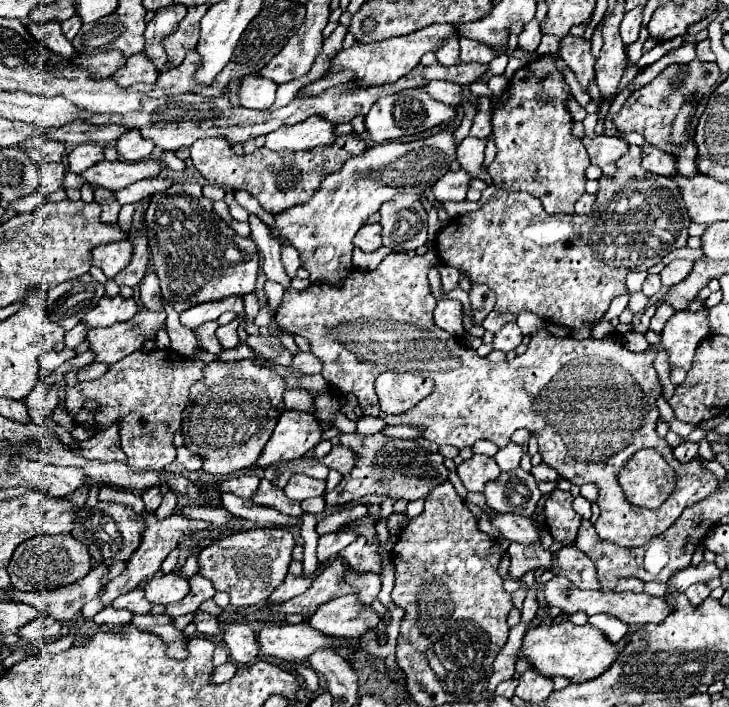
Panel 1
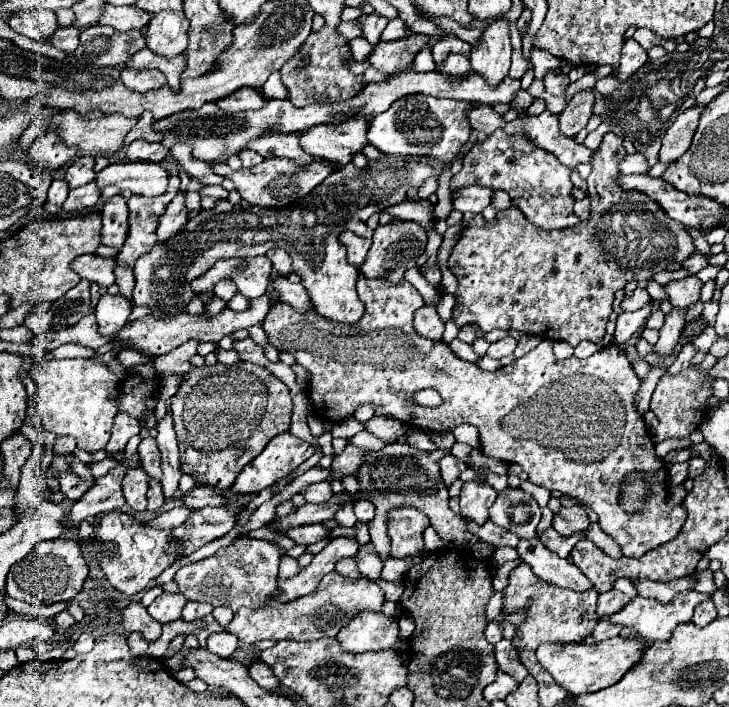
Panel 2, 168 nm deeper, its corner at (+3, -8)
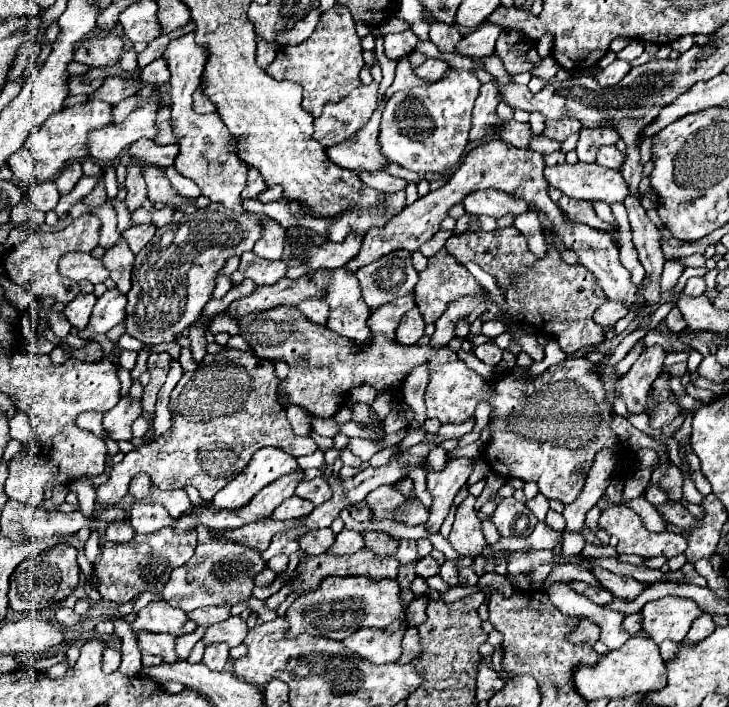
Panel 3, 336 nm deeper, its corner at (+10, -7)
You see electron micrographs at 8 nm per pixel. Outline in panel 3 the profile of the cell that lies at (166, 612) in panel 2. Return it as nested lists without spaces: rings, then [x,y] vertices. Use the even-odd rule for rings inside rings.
[[[152,600],[144,606],[136,620],[132,622],[132,630],[148,630],[148,632],[166,632],[166,634],[190,634],[196,630],[192,622],[188,622],[186,614],[178,608],[172,608],[166,600]]]

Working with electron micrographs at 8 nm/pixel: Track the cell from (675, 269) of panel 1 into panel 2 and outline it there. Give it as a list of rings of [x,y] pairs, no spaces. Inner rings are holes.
[[[691,275],[687,279],[681,279],[681,281],[673,281],[673,283],[667,283],[665,285],[665,293],[669,295],[669,301],[673,307],[679,307],[679,309],[685,309],[693,303],[699,301],[701,297],[701,279]]]

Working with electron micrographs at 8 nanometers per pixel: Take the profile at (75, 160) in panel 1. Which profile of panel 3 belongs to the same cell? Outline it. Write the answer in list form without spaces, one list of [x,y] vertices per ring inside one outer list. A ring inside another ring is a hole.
[[[76,160],[74,164],[68,164],[62,172],[60,172],[60,176],[56,178],[56,184],[58,184],[58,190],[60,190],[60,194],[68,194],[74,186],[76,186],[76,182],[80,180],[80,176],[82,176],[82,164]]]

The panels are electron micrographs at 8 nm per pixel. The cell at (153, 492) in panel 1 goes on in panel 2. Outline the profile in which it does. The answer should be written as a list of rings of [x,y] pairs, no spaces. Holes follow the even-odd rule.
[[[149,479],[147,499],[149,499],[147,511],[157,511],[165,503],[165,497],[163,497],[163,491],[161,491],[161,483],[157,479]]]

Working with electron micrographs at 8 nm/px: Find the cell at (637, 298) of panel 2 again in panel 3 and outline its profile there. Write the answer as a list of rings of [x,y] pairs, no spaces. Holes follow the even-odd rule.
[[[606,300],[596,312],[594,312],[594,320],[600,326],[614,326],[622,316],[626,316],[628,308],[624,302],[614,302],[614,300]]]

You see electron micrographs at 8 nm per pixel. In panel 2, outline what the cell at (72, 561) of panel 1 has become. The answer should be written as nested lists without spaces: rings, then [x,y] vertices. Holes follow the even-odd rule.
[[[63,537],[41,541],[37,547],[33,547],[33,551],[29,551],[29,555],[25,555],[25,559],[21,559],[21,563],[15,563],[15,567],[9,571],[5,593],[29,605],[53,605],[73,599],[81,591],[87,573],[89,567],[77,541]]]

